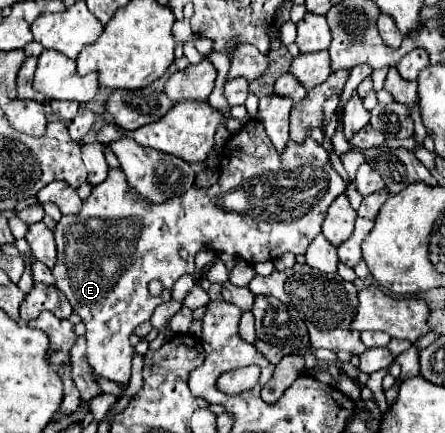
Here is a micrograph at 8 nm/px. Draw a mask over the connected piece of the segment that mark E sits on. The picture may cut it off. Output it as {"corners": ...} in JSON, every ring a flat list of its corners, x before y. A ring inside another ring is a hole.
{"corners":[[251,119,251,123,245,123,241,131,227,141,227,145,229,149,225,149,219,167,219,181,209,189,191,187,185,195,177,197,177,201,171,201,169,205,153,205,139,197,133,187,129,187,121,169,109,169,107,179,101,185,95,185,91,195,83,201,81,213,59,219,55,227,55,285,69,299,73,311,87,327,87,357,97,375,117,383,129,383,133,357,129,335,137,325,145,323,153,315,159,303,169,301,171,287,183,273,194,277,195,284,200,283,195,278,193,263,197,251,213,249,217,253,229,253,245,259,251,265,279,259,285,253,305,253,307,245,315,239,315,235,321,233,321,223,329,205,345,193,345,181,331,167,327,151,313,139,307,139,303,145,293,145,291,151,285,149,283,153,277,153,273,143,267,139,263,125,257,119],[179,247,187,247,187,261,179,257],[151,281,161,281,163,291,159,297,149,293]]}

